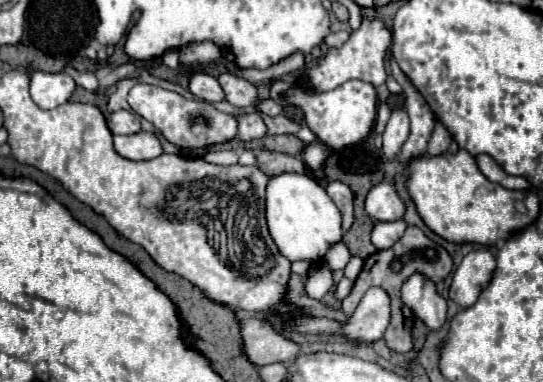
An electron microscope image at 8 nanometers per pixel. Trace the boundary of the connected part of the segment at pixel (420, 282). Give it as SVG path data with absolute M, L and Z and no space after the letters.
M410 276L402 286L402 300L432 332L438 332L444 326L446 300L436 292L436 286L426 276Z

